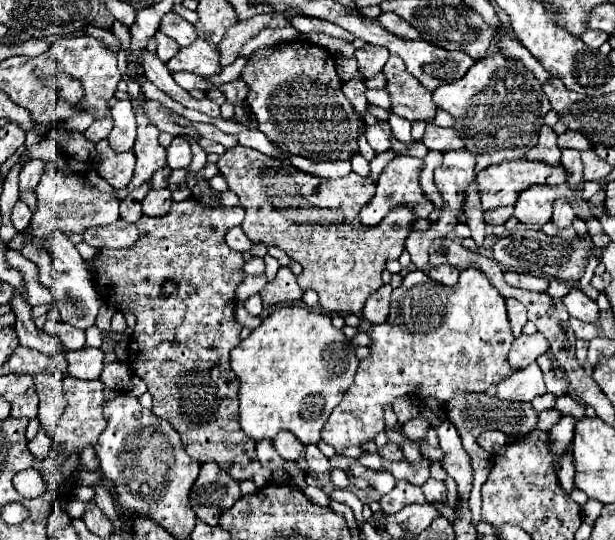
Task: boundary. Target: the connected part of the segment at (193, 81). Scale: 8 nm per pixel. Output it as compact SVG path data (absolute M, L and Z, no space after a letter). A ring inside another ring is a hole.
M176 71L176 73L172 73L172 77L174 77L174 81L182 87L182 89L202 89L202 91L210 91L212 89L212 83L208 83L204 77L200 77L200 75L192 75L192 73L188 73L188 71Z

